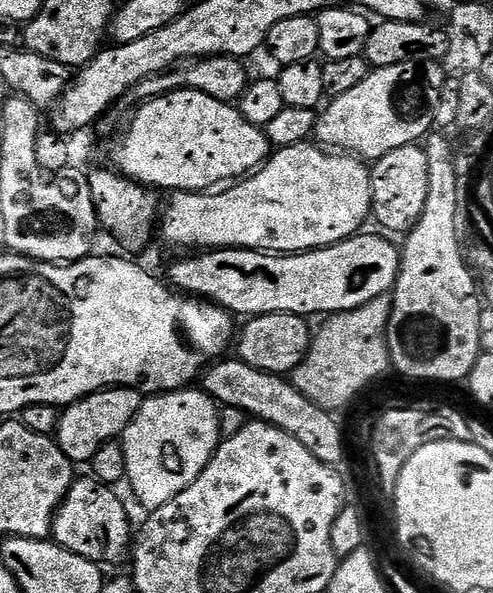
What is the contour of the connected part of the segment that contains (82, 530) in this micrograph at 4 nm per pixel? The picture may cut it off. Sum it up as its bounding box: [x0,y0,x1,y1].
[51,476,134,564]

